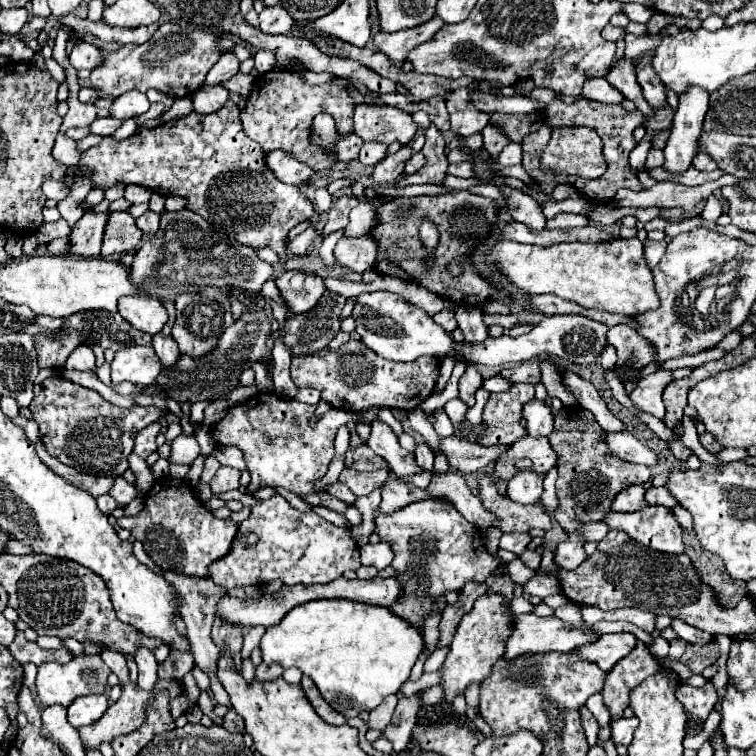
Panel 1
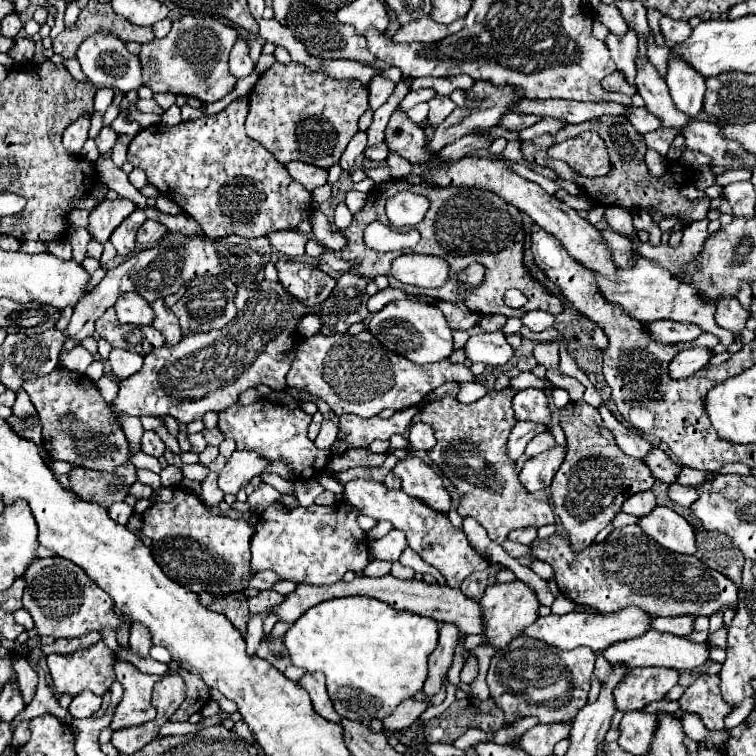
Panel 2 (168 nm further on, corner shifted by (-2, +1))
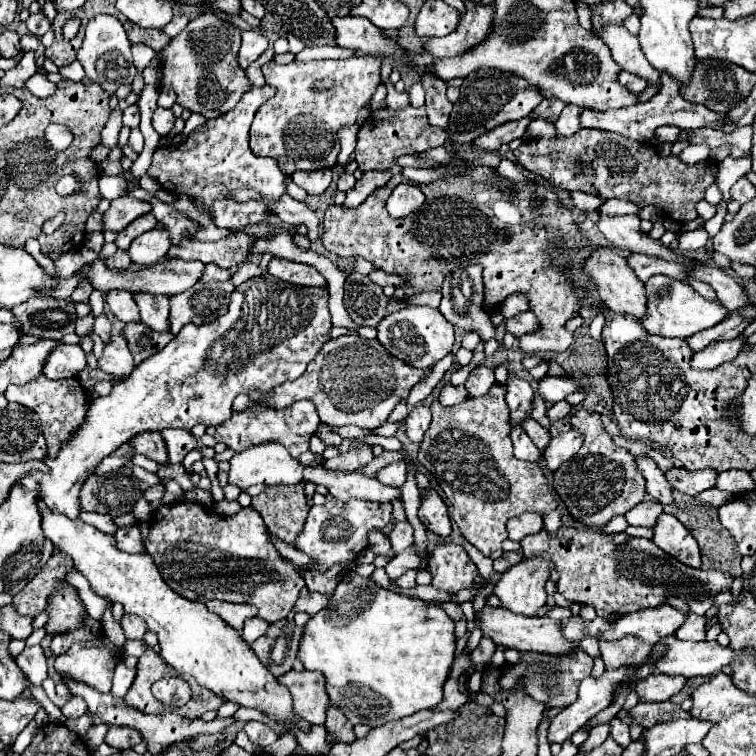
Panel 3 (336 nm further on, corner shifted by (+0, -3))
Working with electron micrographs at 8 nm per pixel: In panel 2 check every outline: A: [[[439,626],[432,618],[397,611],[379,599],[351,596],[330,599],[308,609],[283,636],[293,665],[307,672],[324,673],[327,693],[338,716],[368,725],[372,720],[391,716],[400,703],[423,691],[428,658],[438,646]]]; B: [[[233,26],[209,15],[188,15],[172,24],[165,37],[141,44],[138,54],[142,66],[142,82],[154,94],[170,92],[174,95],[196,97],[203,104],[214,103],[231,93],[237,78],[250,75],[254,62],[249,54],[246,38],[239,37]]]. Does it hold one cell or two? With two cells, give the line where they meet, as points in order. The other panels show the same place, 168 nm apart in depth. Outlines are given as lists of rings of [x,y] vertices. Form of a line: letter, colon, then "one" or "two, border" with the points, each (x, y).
A: one
B: two, border (239, 37), (233, 44), (228, 56), (228, 69), (236, 78)

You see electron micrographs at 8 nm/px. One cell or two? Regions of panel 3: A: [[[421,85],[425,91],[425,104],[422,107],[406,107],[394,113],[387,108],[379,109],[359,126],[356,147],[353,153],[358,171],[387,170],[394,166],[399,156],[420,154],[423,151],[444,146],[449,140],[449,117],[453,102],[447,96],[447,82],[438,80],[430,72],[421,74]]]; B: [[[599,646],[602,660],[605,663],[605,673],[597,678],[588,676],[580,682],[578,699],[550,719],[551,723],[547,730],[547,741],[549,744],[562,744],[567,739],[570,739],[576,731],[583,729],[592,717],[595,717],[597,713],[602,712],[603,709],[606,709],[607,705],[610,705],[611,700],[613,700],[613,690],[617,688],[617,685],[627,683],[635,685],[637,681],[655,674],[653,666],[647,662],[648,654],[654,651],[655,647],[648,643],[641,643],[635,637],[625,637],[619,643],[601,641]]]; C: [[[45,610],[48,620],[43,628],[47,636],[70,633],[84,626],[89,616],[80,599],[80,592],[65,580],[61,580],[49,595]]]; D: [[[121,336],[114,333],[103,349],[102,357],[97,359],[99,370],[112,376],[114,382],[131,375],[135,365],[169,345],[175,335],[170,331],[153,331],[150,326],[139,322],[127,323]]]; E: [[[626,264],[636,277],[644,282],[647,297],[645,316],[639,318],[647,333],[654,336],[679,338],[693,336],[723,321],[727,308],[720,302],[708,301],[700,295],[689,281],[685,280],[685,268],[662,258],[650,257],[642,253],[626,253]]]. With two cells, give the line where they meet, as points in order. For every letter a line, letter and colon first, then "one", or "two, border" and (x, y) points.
A: two, border (423, 105), (428, 121), (432, 125), (447, 129)
B: two, border (646, 662), (644, 661), (635, 667), (623, 666), (605, 672)
C: one
D: two, border (122, 336), (126, 341), (126, 346), (135, 364)
E: two, border (683, 280), (659, 273), (650, 276), (644, 282)

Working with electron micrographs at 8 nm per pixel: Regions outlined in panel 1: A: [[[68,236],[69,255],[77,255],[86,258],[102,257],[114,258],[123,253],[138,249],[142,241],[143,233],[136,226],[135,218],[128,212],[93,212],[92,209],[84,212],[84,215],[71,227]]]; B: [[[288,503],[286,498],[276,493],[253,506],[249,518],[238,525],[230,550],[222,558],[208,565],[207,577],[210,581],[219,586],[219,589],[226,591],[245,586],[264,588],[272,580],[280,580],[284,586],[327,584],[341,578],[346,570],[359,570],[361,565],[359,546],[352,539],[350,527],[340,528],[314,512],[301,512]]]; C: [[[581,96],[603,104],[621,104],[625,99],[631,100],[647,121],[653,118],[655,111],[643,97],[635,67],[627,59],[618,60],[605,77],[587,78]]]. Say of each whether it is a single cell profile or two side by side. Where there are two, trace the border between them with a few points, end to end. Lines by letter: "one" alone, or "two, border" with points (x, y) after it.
A: two, border (109, 212), (105, 221), (99, 256)
B: one
C: two, border (605, 76), (622, 94), (624, 99)

